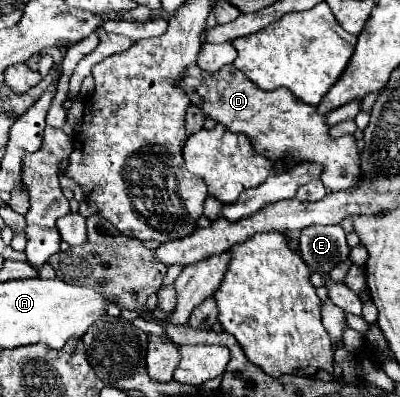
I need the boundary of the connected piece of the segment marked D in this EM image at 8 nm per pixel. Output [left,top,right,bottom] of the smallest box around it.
[177,65,359,191]

